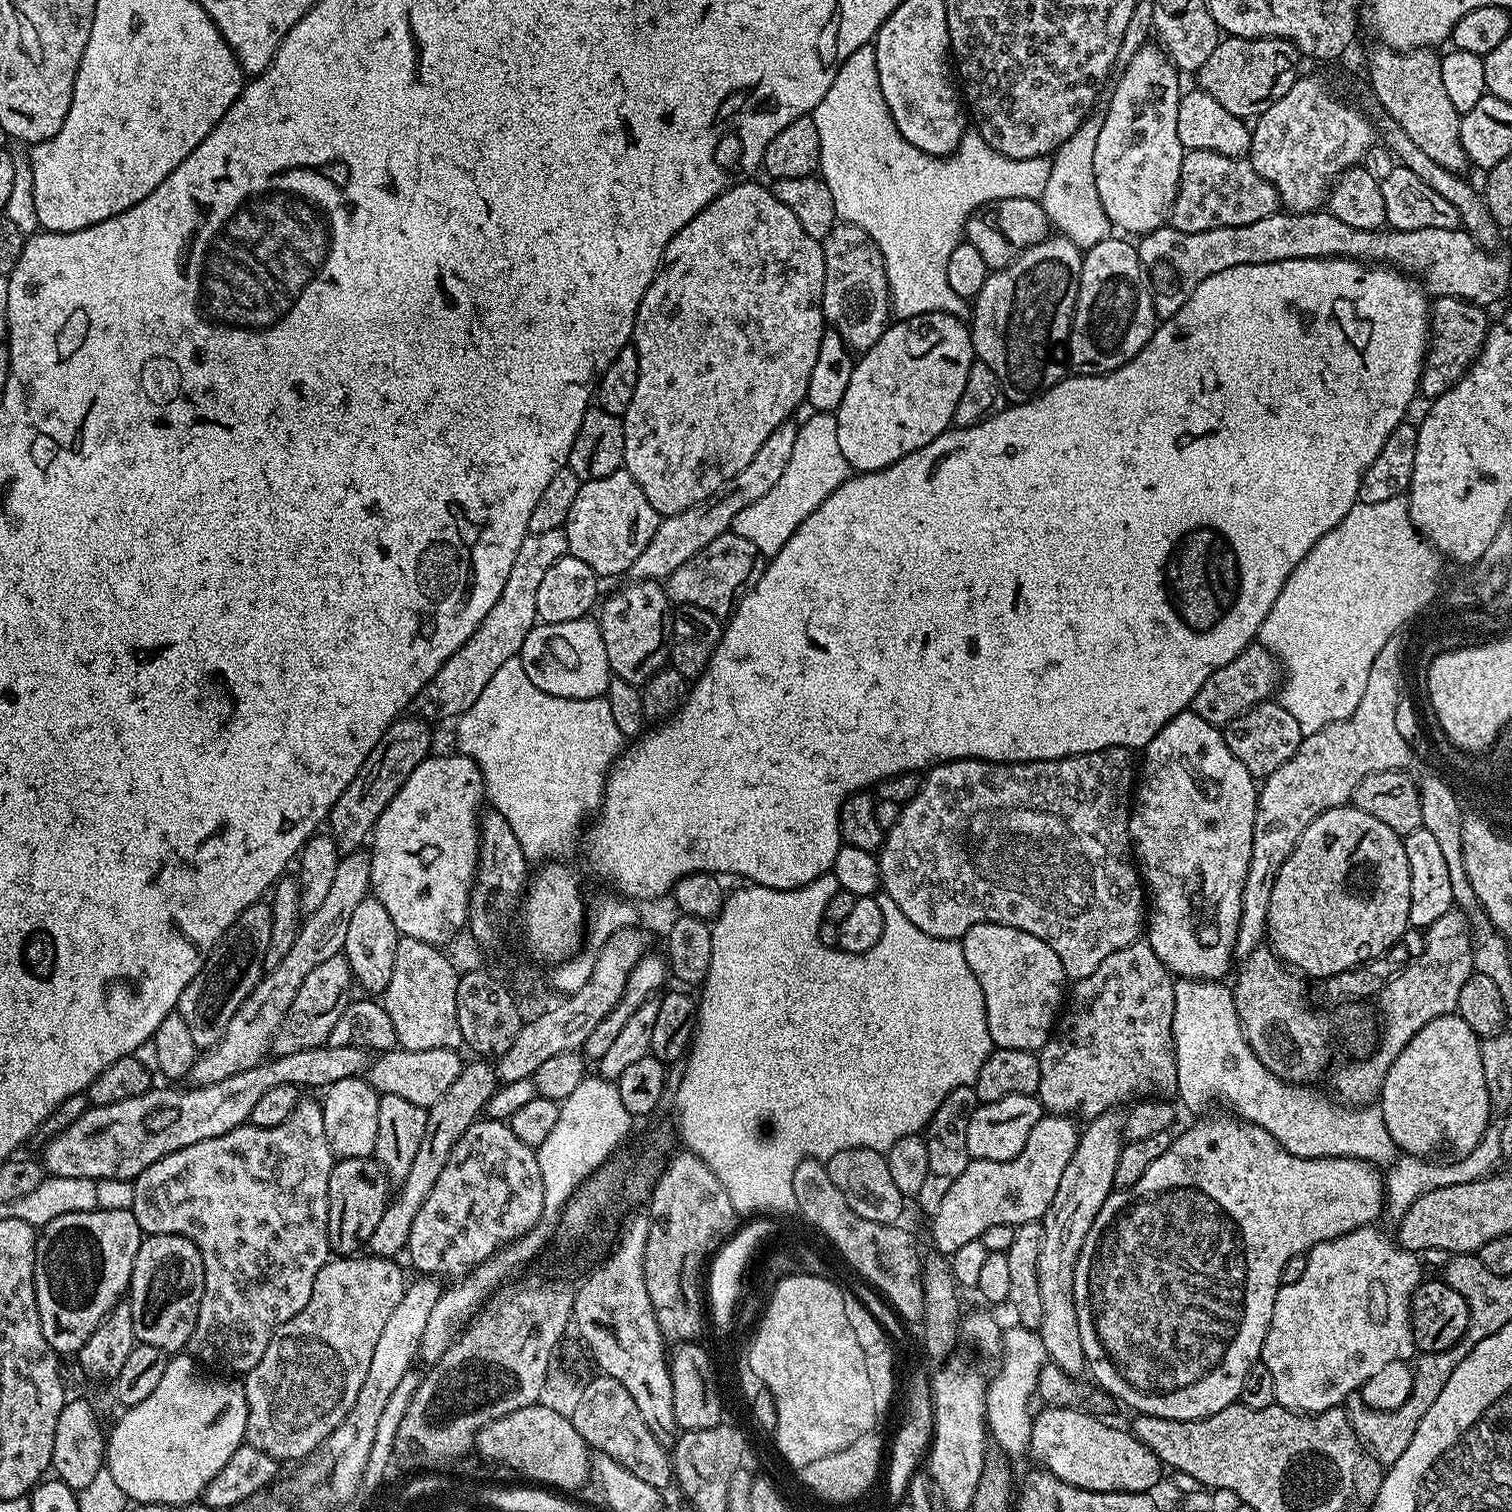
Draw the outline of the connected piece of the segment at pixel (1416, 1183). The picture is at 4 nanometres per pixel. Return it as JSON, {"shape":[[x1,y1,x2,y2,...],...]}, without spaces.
{"shape":[[1496,1126,1487,1128,1482,1134,1478,1146,1474,1146,1474,1150,1470,1155,1459,1157,1455,1161,1457,1164,1428,1164,1432,1162,1419,1156,1401,1155,1387,1169,1387,1171,1389,1170,1388,1176,1386,1172,1386,1175,1383,1177,1387,1215,1390,1214,1393,1218,1404,1216,1406,1210,1410,1210,1410,1206,1414,1206,1414,1202,1418,1198,1422,1198,1422,1194,1426,1194,1430,1190,1438,1190,1442,1186,1454,1186,1462,1182,1480,1180,1483,1176,1489,1175,1495,1169,1492,1167,1498,1162,1501,1163,1501,1160,1502,1134,1499,1127]]}

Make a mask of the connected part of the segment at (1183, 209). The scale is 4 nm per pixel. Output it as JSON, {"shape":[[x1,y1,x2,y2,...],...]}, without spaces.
{"shape":[[1193,148,1185,151,1182,158,1170,224,1186,234,1218,230,1222,226,1250,226,1250,222,1258,222,1258,218,1266,218,1280,207,1279,194,1254,170,1251,160]]}

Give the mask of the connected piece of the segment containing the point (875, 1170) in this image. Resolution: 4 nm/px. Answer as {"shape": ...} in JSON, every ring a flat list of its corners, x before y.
{"shape":[[851,1148,850,1150,838,1150,826,1162,830,1182,842,1190,842,1198,850,1202,850,1210,870,1222,879,1224,896,1224,899,1216,904,1212,906,1198,894,1186,890,1175,888,1157,883,1152,875,1152,869,1148]]}

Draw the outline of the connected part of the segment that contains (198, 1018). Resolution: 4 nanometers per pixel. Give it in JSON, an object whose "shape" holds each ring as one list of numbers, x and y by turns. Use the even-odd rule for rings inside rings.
{"shape":[[267,903,252,904,235,920,212,951,204,958,204,968,194,974,190,986,182,990,178,1011,190,1029,197,1049,213,1048,224,1039,224,1031,238,1006,256,989,264,975,264,959,270,946,272,909]]}

